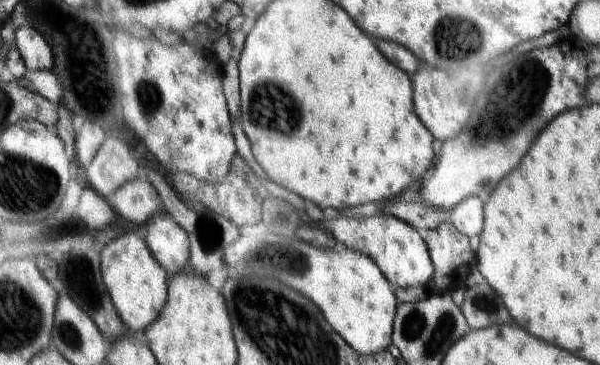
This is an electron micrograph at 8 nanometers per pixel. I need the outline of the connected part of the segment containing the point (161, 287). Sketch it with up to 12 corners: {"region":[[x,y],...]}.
{"region":[[142,236],[99,249],[126,329],[145,331],[166,305],[166,271]]}

